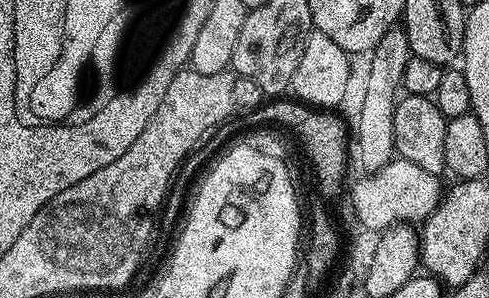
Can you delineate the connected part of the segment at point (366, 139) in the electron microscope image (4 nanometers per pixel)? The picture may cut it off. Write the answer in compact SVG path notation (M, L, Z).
M402 26L389 27L387 33L377 42L370 52L371 72L368 86L365 89L364 106L360 124L355 128L355 142L360 146L360 155L357 163L361 165L364 174L373 174L394 158L396 147L394 145L394 109L402 88L403 71L407 61L412 58L412 51L407 41L407 35Z

